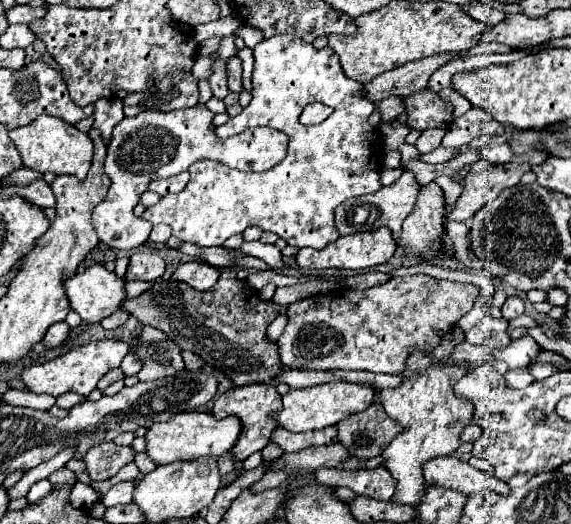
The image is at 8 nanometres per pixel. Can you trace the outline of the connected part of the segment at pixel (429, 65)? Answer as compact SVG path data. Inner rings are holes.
M442 54L442 56L430 56L428 60L404 64L392 72L384 72L376 76L376 80L370 80L364 84L364 96L372 102L380 102L388 96L408 96L412 92L418 92L426 88L428 78L436 68L446 64L452 58L458 58L460 54Z

